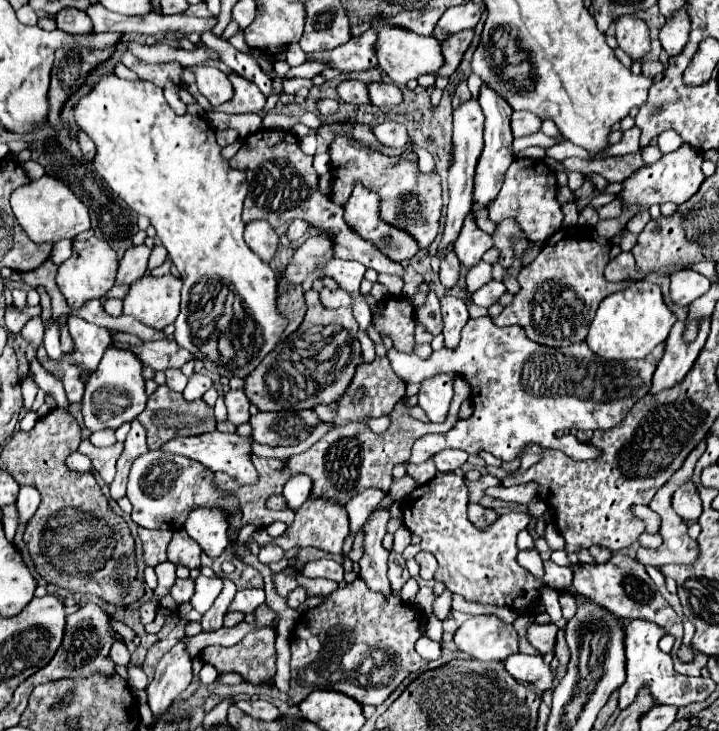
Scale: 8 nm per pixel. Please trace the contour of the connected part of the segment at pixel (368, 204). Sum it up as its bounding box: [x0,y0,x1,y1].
[344,186,418,260]

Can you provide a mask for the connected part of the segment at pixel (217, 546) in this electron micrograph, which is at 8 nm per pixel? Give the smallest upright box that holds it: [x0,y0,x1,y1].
[184,510,230,558]

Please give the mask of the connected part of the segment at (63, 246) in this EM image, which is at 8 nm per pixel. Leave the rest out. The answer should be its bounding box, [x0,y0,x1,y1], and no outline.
[50,240,72,266]

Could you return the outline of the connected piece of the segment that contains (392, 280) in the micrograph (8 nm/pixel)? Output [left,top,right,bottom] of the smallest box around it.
[377,274,404,296]

